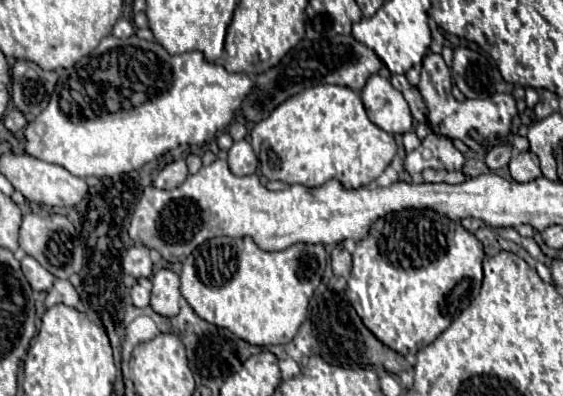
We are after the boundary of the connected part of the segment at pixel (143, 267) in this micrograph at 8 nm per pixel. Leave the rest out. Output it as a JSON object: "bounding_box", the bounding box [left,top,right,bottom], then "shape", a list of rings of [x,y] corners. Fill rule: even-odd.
{"bounding_box":[122,246,152,278],"shape":[[[132,246],[126,250],[122,258],[122,268],[126,274],[134,278],[150,278],[152,276],[152,260],[150,260],[150,250],[146,246]]]}

